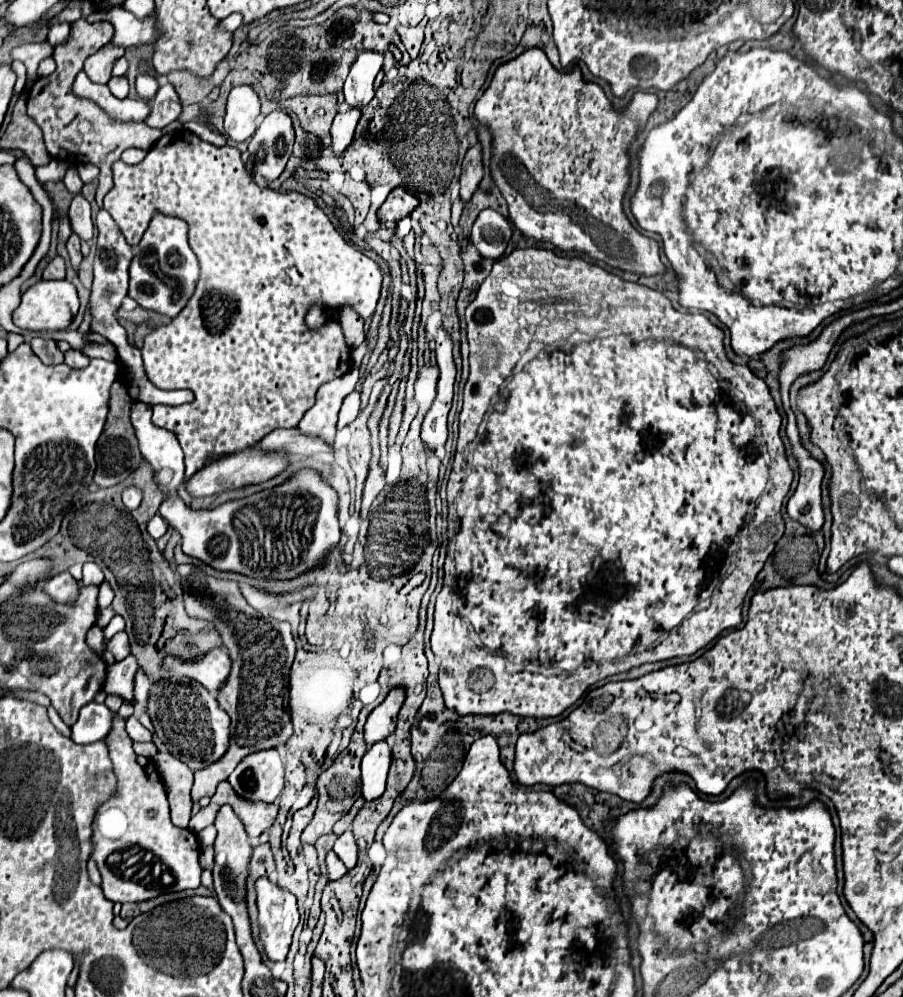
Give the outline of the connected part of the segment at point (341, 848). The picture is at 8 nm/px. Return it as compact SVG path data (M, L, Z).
M345 831L345 833L335 841L333 851L335 851L335 855L345 863L347 869L353 869L353 867L355 867L355 863L357 863L357 843L355 843L351 831Z

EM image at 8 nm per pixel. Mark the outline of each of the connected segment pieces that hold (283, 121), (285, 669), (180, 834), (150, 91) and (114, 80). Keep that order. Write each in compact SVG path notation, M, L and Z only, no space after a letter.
M285 111L269 113L257 127L249 143L247 173L257 173L263 179L277 179L293 151L293 123Z
M203 563L179 565L177 573L185 587L187 613L191 617L215 621L215 627L223 637L223 645L229 649L233 661L229 683L225 683L221 695L217 695L217 701L231 717L231 747L217 763L213 763L213 767L205 767L195 773L191 799L199 801L201 797L213 797L217 785L231 775L243 757L255 751L281 747L291 739L289 671L295 655L295 641L289 623L259 615L249 607L235 581L209 571Z
M115 715L111 733L103 739L109 747L109 757L117 775L117 795L109 799L103 807L99 807L95 823L93 823L93 853L91 857L97 861L97 867L103 877L103 895L113 903L139 903L173 891L197 889L201 867L199 867L199 843L193 831L179 829L171 823L169 803L163 791L161 777L151 759L137 757L133 751L133 741L125 735L125 719Z
M139 75L137 77L137 93L141 97L149 97L151 99L157 93L157 87L159 87L159 83L157 83L155 77L151 77L151 75Z
M111 77L111 81L107 83L107 87L111 89L111 93L117 99L125 99L129 95L129 83L125 77Z

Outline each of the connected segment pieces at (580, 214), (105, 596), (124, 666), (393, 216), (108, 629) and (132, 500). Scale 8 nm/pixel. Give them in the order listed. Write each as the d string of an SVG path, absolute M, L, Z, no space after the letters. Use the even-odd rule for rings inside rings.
M529 49L517 59L501 65L489 89L475 105L475 117L489 125L493 135L491 173L507 199L513 225L527 237L551 241L563 251L583 251L611 267L639 275L657 275L665 267L659 259L659 243L631 227L623 213L623 195L629 183L627 149L637 131L657 107L657 95L637 91L625 113L617 113L597 83L583 81L579 69L559 73L541 49Z
M103 581L99 585L99 599L97 599L97 603L99 603L99 607L109 607L111 601L113 601L113 589L111 589L111 585L107 581Z
M129 655L123 661L113 663L107 669L107 681L103 691L107 695L119 695L125 703L135 703L133 695L133 683L135 683L135 673L137 673L137 661Z
M397 187L389 193L387 201L379 209L379 221L399 221L405 215L409 215L419 205L419 199L415 195L409 195L403 187Z
M115 615L113 619L109 622L109 624L104 628L104 635L105 635L105 647L109 640L118 632L124 630L125 628L125 621L124 619L119 616Z
M131 485L131 487L127 487L127 489L123 491L123 503L125 503L125 507L127 507L129 511L136 509L141 503L141 500L142 493L136 486Z

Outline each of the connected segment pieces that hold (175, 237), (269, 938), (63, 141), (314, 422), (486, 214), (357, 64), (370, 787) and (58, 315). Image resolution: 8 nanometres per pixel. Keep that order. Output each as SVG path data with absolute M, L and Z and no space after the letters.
M155 215L141 243L137 245L137 255L131 261L129 297L135 299L143 309L149 309L173 319L193 295L197 275L199 275L199 263L187 243L185 221L171 219L167 215Z
M267 877L255 883L261 939L271 961L285 961L293 931L299 923L295 895L277 887Z
M79 19L71 23L69 39L53 51L57 69L49 77L37 79L27 97L27 115L43 131L47 151L53 159L65 161L69 165L93 163L99 167L99 185L97 185L97 197L95 197L97 205L103 203L105 193L109 191L109 187L113 187L109 167L121 157L121 153L129 147L149 149L162 137L159 129L145 127L145 123L113 119L105 111L101 111L97 103L77 97L73 93L73 82L83 69L87 57L99 51L103 45L107 45L111 37L113 37L113 27L109 27L109 23L89 23L87 19Z
M352 368L349 373L323 384L317 391L315 405L303 415L299 429L307 435L317 435L333 443L341 403L355 390L359 380L359 370Z
M493 209L481 211L471 233L471 241L477 247L477 251L483 257L499 259L505 253L509 239L511 239L509 221Z
M363 51L351 63L351 71L345 79L343 93L347 105L363 107L375 95L375 77L383 67L383 55L377 51Z
M379 741L367 749L361 761L361 777L363 777L363 797L365 801L377 799L385 791L385 781L391 765L391 749L387 741Z
M39 281L33 287L29 287L23 297L21 305L13 313L13 323L21 329L29 331L57 331L57 329L67 329L73 321L73 317L79 311L79 299L77 291L69 281Z

